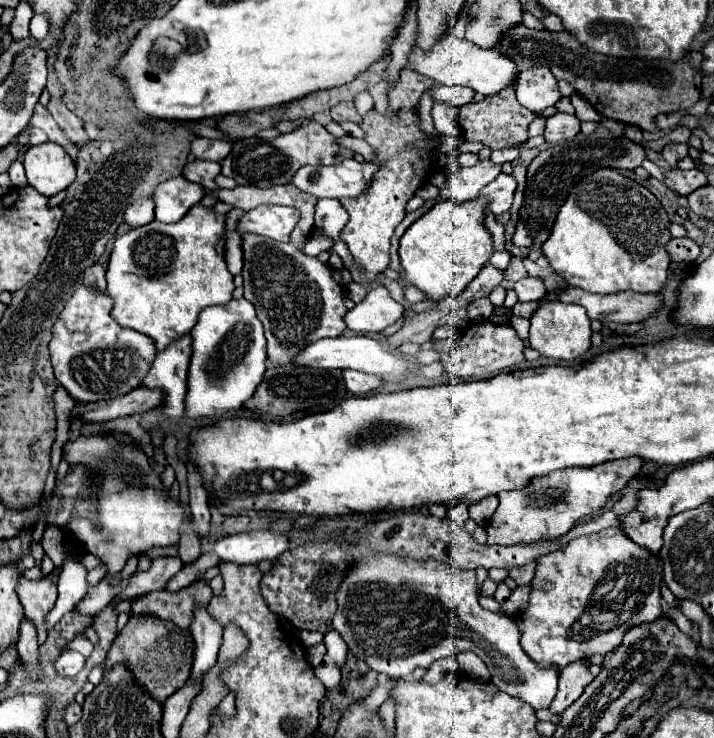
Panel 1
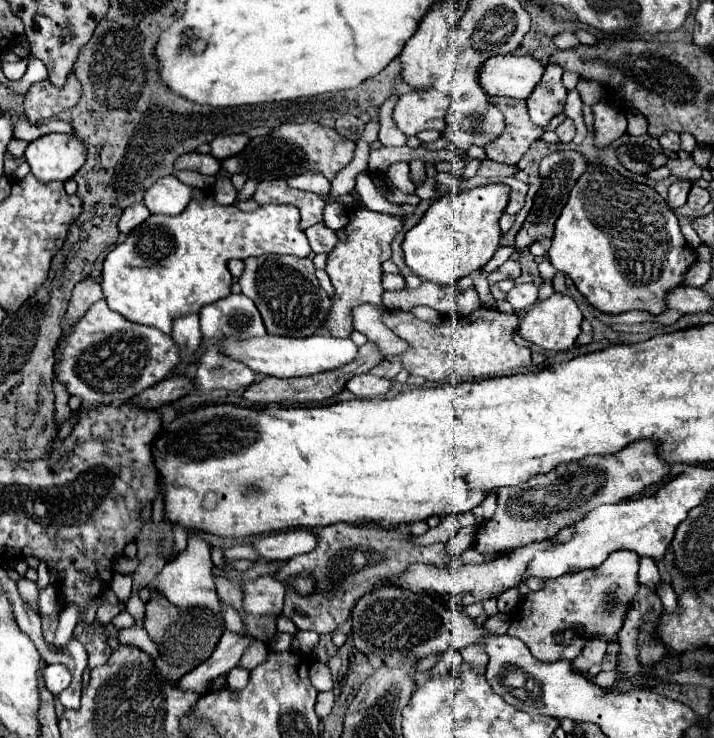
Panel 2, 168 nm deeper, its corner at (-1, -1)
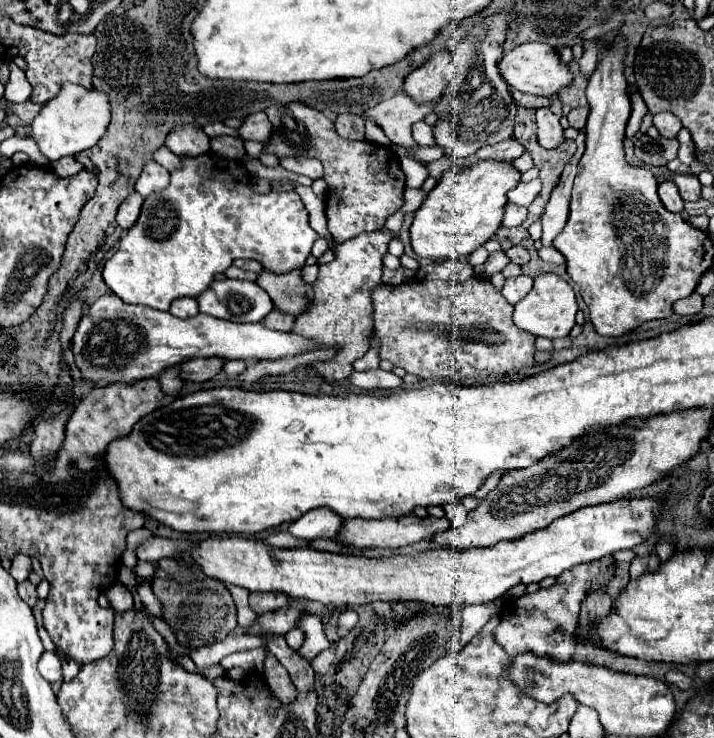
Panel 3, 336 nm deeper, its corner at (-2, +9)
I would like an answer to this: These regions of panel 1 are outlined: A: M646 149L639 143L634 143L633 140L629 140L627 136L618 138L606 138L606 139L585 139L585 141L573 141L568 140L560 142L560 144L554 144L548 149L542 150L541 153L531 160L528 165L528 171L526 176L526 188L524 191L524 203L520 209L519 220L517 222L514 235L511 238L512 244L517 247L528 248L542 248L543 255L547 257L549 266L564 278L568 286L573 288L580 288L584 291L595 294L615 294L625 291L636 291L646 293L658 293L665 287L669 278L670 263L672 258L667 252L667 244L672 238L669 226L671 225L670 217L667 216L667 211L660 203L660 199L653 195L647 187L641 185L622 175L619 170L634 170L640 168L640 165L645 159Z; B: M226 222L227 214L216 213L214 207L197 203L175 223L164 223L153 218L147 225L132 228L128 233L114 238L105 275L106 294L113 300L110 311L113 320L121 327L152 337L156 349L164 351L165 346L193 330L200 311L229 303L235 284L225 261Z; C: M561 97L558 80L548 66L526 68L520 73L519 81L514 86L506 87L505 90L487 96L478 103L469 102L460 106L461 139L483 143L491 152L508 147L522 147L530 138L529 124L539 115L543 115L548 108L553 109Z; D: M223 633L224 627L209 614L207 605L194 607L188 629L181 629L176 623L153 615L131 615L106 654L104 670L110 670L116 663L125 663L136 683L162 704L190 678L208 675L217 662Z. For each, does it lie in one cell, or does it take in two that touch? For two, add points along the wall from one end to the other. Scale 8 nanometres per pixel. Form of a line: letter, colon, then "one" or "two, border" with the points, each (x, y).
A: two, border (618, 170), (609, 167), (598, 168), (571, 189), (560, 206), (542, 247)
B: one
C: two, border (515, 85), (516, 100), (538, 115)
D: two, border (190, 628), (190, 634), (194, 641), (192, 667), (189, 672), (190, 677)

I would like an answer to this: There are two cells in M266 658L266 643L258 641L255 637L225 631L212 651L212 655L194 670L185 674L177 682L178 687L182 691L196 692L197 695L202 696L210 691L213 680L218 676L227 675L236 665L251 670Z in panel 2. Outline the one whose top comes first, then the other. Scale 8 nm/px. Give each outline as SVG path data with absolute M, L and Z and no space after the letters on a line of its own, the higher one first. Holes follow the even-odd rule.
M225 631L212 655L198 665L194 670L185 674L178 681L178 687L182 691L196 692L202 696L210 691L212 681L218 676L227 675L232 668L235 668L242 654L250 645L250 636L242 636Z
M250 637L250 645L246 648L246 651L242 654L238 666L246 670L251 670L259 666L261 662L264 662L267 658L267 646L266 643L258 641L255 637Z

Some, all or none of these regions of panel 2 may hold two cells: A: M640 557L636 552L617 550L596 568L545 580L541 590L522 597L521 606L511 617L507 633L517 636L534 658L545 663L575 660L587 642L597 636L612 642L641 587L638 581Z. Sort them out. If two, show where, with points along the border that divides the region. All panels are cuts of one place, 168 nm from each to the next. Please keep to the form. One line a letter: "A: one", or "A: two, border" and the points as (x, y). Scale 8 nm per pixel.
A: one

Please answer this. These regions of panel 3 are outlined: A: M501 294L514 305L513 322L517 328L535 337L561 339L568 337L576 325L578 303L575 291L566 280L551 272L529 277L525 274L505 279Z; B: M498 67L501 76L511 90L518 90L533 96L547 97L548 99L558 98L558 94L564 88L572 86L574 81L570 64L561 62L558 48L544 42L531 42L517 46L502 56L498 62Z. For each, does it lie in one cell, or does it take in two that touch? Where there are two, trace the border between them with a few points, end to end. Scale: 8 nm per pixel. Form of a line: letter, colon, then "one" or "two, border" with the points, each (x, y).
A: two, border (534, 277), (532, 288), (514, 305)
B: one

